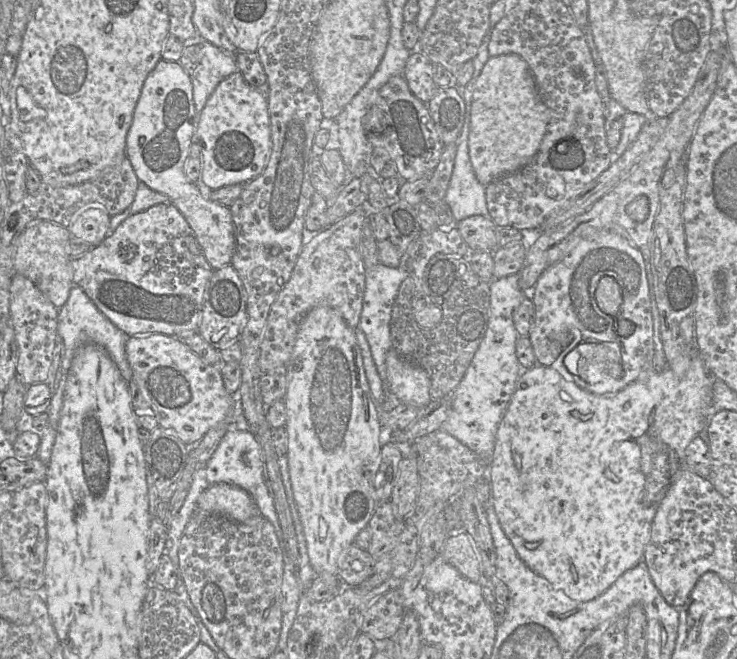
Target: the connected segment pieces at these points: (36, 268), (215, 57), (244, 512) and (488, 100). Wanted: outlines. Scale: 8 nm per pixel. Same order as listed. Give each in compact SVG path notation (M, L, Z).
M34 220L15 240L14 272L30 279L57 308L64 306L74 286L71 259L65 252L70 237L67 227L47 220Z
M202 41L203 57L191 77L193 85L193 134L196 133L201 112L221 81L238 71L235 56L217 46Z
M225 483L212 484L205 489L198 497L196 512L219 514L238 523L261 515L249 493Z
M515 53L489 56L474 85L468 129L468 154L477 180L486 186L526 165L540 146L547 121L547 108L527 62Z

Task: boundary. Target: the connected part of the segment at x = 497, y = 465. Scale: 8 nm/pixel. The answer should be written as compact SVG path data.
M699 354L691 356L690 367L683 375L677 375L669 367L664 370L649 368L617 393L601 396L581 390L575 383L567 381L551 367L537 364L532 369L523 370L507 414L498 428L489 469L492 503L499 522L517 552L533 572L539 573L555 589L562 591L571 599L585 602L600 596L624 572L644 561L644 551L652 522L674 475L684 467L683 459L688 445L693 438L699 436L701 429L708 428L713 415L720 411L713 406L712 401L714 379Z

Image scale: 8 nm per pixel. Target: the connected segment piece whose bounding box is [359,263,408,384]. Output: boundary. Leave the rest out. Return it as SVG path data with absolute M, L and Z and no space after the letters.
M378 263L373 267L365 268L365 290L359 328L361 328L365 334L376 369L381 380L385 384L387 376L385 359L388 351L392 348L390 334L392 307L397 296L399 286L407 275L407 271L402 266L393 268L383 265L382 263Z

